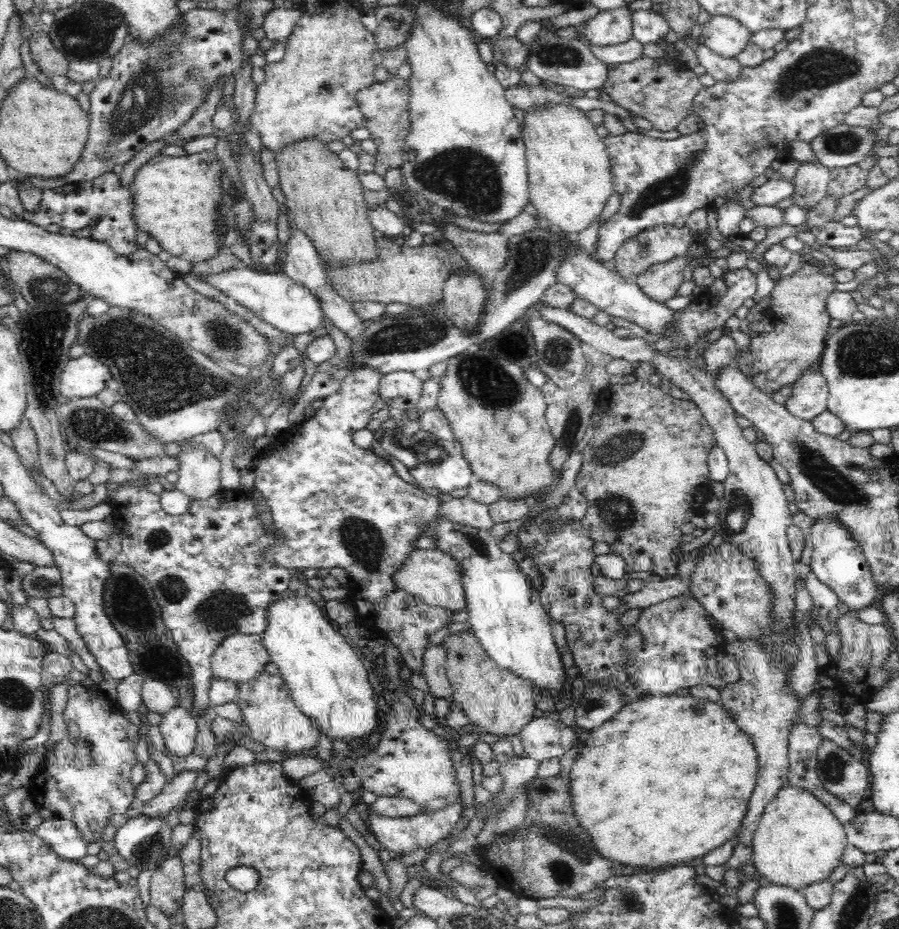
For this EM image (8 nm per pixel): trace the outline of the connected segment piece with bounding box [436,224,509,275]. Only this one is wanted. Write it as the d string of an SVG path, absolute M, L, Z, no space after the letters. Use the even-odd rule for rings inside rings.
M438 224L467 265L480 274L495 274L508 258L508 237L500 233L483 233L466 230L461 226Z

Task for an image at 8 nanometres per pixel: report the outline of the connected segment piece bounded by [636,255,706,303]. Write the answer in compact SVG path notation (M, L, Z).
M706 255L696 258L690 257L689 259L688 257L676 257L670 262L658 263L656 265L649 266L648 269L636 277L636 283L642 289L642 291L644 291L644 294L648 296L648 298L659 303L664 303L666 300L670 300L670 298L674 298L674 296L676 296L677 290L684 282L682 277L684 274L684 268L688 266L688 263L693 259L702 260L702 258L705 258L705 256Z

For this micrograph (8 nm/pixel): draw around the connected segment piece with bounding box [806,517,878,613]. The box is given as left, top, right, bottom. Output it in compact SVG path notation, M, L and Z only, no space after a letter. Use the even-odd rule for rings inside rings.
M826 517L825 520L813 521L812 526L806 531L806 536L812 541L813 548L810 568L820 582L836 592L839 602L845 606L845 611L855 613L877 604L878 588L874 584L868 561L862 547L850 536L848 529L842 528L834 517Z

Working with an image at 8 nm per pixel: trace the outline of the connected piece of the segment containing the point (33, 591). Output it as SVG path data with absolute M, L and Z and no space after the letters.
M56 565L36 567L22 576L21 588L29 597L48 598L62 595L62 577Z

